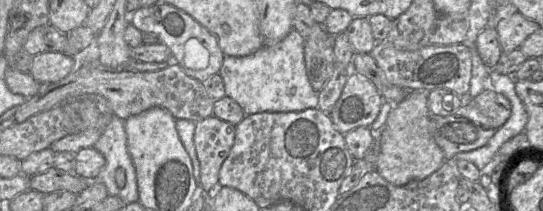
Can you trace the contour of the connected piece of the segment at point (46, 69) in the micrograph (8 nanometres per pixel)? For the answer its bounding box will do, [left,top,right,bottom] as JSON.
[29,52,77,84]

